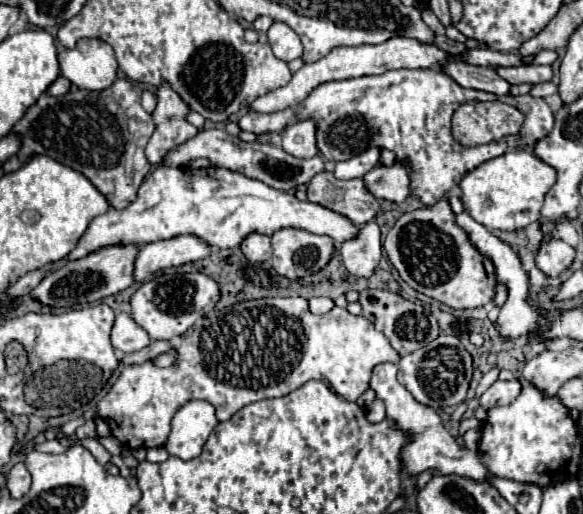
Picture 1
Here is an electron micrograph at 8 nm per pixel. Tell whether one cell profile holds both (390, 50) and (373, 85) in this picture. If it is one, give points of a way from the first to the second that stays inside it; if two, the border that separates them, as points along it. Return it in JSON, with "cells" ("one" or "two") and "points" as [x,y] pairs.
{"cells":"two","points":[[297,108],[299,103],[302,103],[316,86],[324,84],[324,82],[378,75],[388,70],[430,69],[437,66]]}

